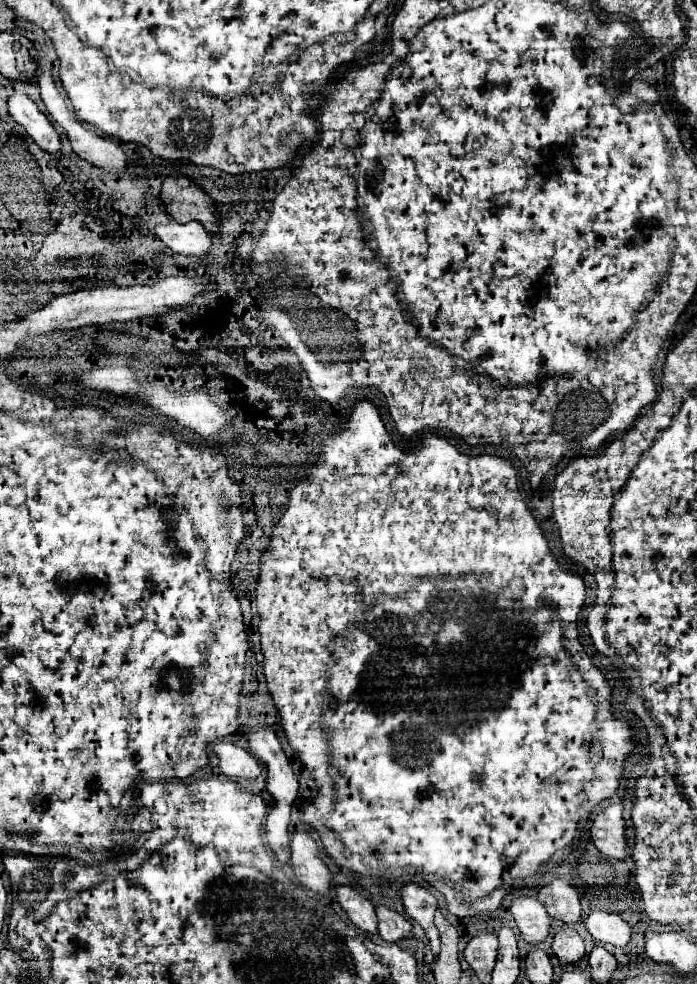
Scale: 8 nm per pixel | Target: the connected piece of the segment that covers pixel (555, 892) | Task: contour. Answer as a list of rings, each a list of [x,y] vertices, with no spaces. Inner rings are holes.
[[[554,878],[548,886],[544,886],[536,896],[546,912],[564,924],[578,924],[582,918],[580,894],[572,888],[564,878]]]

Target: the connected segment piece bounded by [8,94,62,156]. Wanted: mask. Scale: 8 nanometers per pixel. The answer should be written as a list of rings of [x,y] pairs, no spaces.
[[[14,94],[8,100],[8,108],[12,118],[26,128],[30,138],[48,154],[58,156],[62,150],[60,134],[52,126],[52,122],[34,106],[34,102],[26,94]]]

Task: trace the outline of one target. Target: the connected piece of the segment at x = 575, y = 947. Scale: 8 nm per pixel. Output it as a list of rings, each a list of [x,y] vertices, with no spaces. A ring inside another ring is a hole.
[[[570,926],[562,928],[556,936],[554,936],[554,944],[552,944],[554,956],[562,962],[562,964],[576,964],[578,960],[584,958],[584,942],[578,936],[578,932]]]

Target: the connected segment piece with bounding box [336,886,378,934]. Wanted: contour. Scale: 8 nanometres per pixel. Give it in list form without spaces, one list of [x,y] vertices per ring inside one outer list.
[[[338,886],[336,894],[338,894],[338,902],[340,902],[342,910],[348,914],[348,918],[360,930],[364,930],[368,934],[378,934],[378,918],[376,918],[374,904],[370,900],[360,896],[350,886]]]

